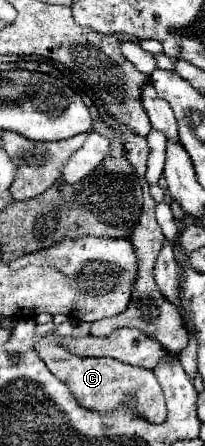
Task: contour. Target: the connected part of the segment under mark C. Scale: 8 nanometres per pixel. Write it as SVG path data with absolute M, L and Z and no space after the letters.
M40 340L38 344L34 344L34 350L46 362L50 372L58 380L68 384L78 404L84 404L88 410L98 412L98 414L110 414L128 402L132 404L138 416L142 416L144 420L152 424L162 424L166 420L164 394L152 370L130 366L130 364L120 364L118 360L112 360L112 358L80 358L48 340Z

